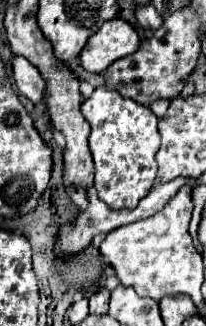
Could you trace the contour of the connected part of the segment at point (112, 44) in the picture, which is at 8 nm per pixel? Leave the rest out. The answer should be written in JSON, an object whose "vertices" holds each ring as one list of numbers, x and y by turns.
{"vertices":[[115,17,103,23,95,35,91,35,79,59,83,69,89,73,103,73,113,61,135,53,137,47,139,37,135,29,121,17]]}

